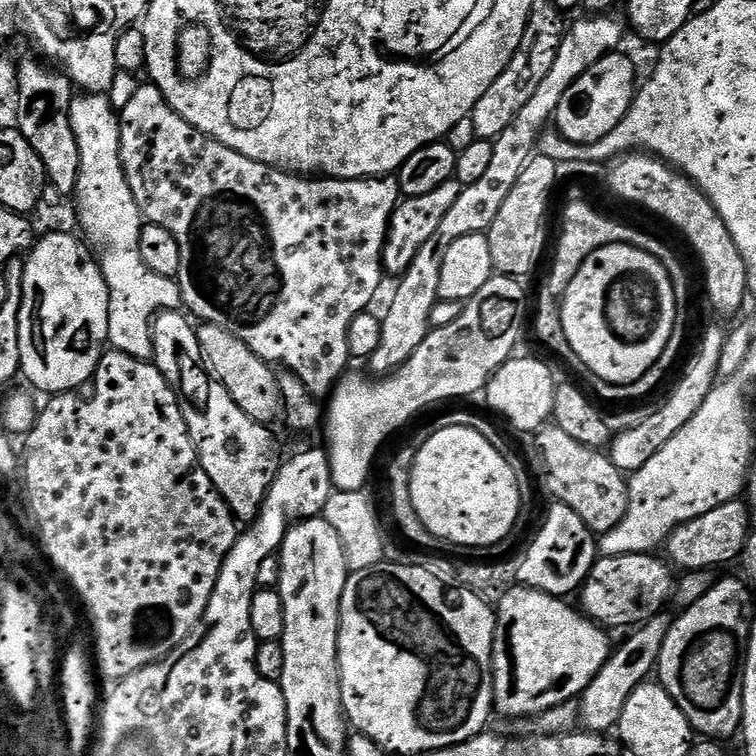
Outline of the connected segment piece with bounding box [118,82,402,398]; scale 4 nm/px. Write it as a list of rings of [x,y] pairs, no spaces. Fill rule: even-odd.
[[[144,82],[144,85],[125,102],[124,109],[122,107],[119,109],[118,115],[120,118],[120,157],[126,174],[126,182],[134,194],[134,202],[138,202],[138,210],[147,223],[162,226],[162,230],[170,230],[170,234],[174,234],[174,242],[178,242],[180,265],[174,279],[180,285],[183,307],[197,321],[222,326],[222,330],[246,342],[246,346],[250,346],[250,350],[254,350],[254,354],[258,354],[258,358],[262,358],[267,364],[273,366],[281,364],[279,367],[295,374],[312,396],[327,397],[336,387],[340,377],[349,371],[348,330],[350,322],[359,312],[369,311],[373,307],[372,299],[375,298],[376,291],[380,288],[384,240],[388,237],[388,224],[392,220],[392,212],[402,199],[399,179],[395,175],[372,176],[369,180],[305,178],[303,175],[285,172],[279,168],[272,168],[269,164],[251,160],[238,154],[238,150],[230,150],[230,146],[218,142],[213,136],[199,132],[190,122],[183,120],[151,82]]]

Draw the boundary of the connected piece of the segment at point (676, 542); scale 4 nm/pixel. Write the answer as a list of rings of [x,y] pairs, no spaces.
[[[737,498],[710,510],[710,514],[702,514],[690,522],[675,528],[666,541],[667,559],[677,569],[684,572],[719,569],[719,564],[728,564],[743,553],[748,542],[748,508],[743,499]]]

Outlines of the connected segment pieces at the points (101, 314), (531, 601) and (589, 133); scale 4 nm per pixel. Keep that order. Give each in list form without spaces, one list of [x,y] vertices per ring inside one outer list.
[[[52,232],[33,243],[27,253],[18,318],[20,371],[36,388],[47,394],[68,394],[91,381],[108,344],[108,287],[97,257],[79,235]]]
[[[513,586],[500,597],[494,608],[496,629],[494,630],[494,642],[492,643],[492,703],[497,713],[501,712],[504,716],[532,716],[532,718],[536,718],[539,717],[541,712],[546,712],[548,709],[556,707],[557,704],[575,701],[580,693],[586,690],[586,686],[590,686],[590,682],[602,670],[608,657],[612,655],[614,644],[608,641],[609,633],[577,611],[573,605],[572,609],[568,603],[567,599],[551,596],[545,592],[523,586]]]
[[[617,50],[594,62],[594,66],[590,66],[590,70],[586,70],[586,74],[582,74],[582,78],[578,78],[578,82],[574,82],[570,90],[566,90],[566,94],[562,94],[562,102],[558,102],[558,110],[554,114],[554,128],[565,140],[575,144],[598,142],[598,138],[606,138],[606,134],[610,134],[610,130],[614,130],[614,126],[618,126],[618,122],[622,122],[622,118],[630,110],[632,97],[638,91],[638,79],[636,80],[636,68],[632,65],[631,58],[622,53],[623,51]]]

